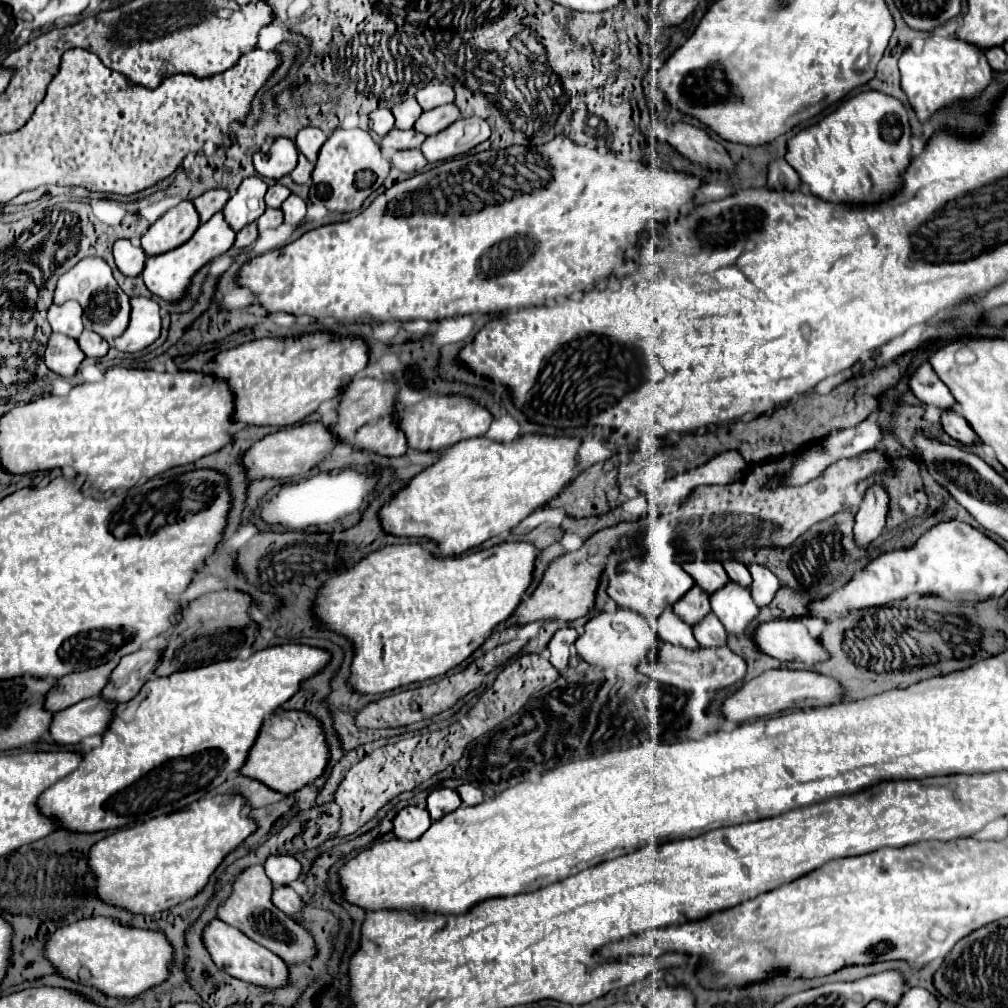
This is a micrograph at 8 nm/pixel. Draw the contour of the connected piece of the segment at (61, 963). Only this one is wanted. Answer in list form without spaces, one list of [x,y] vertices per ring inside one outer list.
[[[96,916],[58,928],[46,946],[46,958],[62,976],[96,986],[108,996],[134,998],[168,980],[174,962],[174,946],[160,930],[142,930],[124,926],[116,918]]]

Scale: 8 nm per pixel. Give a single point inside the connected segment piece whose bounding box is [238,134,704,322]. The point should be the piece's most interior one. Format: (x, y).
(422, 249)

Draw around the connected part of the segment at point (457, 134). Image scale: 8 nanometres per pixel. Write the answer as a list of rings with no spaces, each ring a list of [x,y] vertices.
[[[460,118],[442,132],[428,136],[420,150],[428,162],[438,162],[464,154],[488,138],[490,126],[482,118]]]

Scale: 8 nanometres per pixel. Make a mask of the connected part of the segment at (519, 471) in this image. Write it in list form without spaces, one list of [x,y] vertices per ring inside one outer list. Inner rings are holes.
[[[540,432],[524,434],[508,444],[488,440],[484,436],[458,442],[442,452],[436,464],[414,476],[410,484],[380,510],[384,530],[396,536],[428,536],[436,542],[430,544],[430,548],[440,556],[456,556],[476,548],[482,542],[512,530],[534,510],[552,502],[580,472],[580,444],[582,440],[576,436],[548,436]]]

